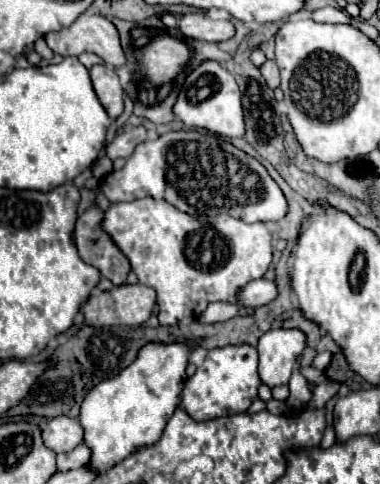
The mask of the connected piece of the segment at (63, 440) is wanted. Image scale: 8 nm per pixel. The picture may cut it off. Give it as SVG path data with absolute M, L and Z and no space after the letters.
M54 417L48 421L48 427L42 431L44 443L54 453L72 451L84 441L84 431L78 419L72 417Z

